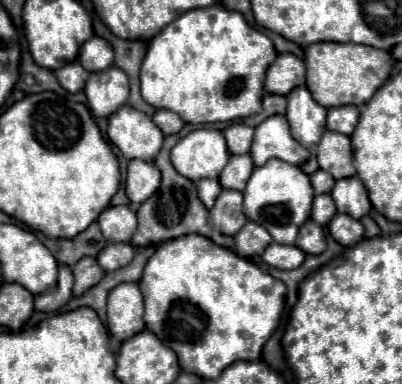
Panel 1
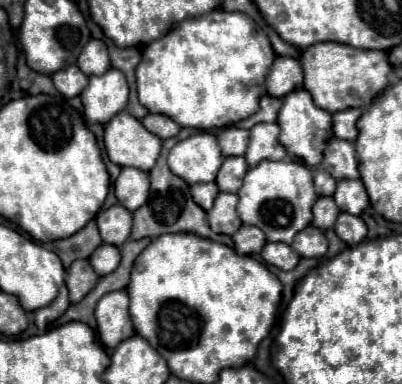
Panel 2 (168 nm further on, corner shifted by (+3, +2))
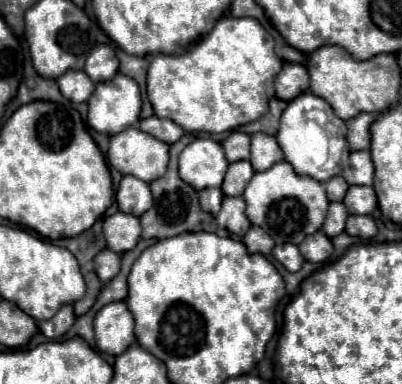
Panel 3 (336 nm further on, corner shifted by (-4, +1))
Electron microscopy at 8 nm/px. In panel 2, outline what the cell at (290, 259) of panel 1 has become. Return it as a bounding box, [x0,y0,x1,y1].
[260,243,300,271]

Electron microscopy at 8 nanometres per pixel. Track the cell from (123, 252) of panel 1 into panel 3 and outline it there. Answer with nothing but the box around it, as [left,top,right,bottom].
[93,248,121,284]

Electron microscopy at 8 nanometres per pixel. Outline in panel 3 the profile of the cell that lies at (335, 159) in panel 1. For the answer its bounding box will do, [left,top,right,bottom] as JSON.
[343,150,373,184]

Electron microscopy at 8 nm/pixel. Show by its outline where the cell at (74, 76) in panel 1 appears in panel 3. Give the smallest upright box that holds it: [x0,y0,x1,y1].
[57,70,95,104]

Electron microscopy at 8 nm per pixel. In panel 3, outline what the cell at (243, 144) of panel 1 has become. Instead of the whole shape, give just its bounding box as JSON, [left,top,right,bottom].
[223,132,251,162]

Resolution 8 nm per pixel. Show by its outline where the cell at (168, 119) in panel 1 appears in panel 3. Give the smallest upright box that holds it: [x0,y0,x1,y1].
[139,116,183,144]

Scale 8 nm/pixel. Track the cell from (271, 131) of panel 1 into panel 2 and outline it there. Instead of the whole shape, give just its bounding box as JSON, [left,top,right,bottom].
[244,123,288,167]

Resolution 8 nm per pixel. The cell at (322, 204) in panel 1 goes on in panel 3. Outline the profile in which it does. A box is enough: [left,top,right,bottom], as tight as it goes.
[323,202,347,238]

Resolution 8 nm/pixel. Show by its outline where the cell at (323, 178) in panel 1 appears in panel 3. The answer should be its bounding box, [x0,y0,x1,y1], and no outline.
[325,176,349,202]

